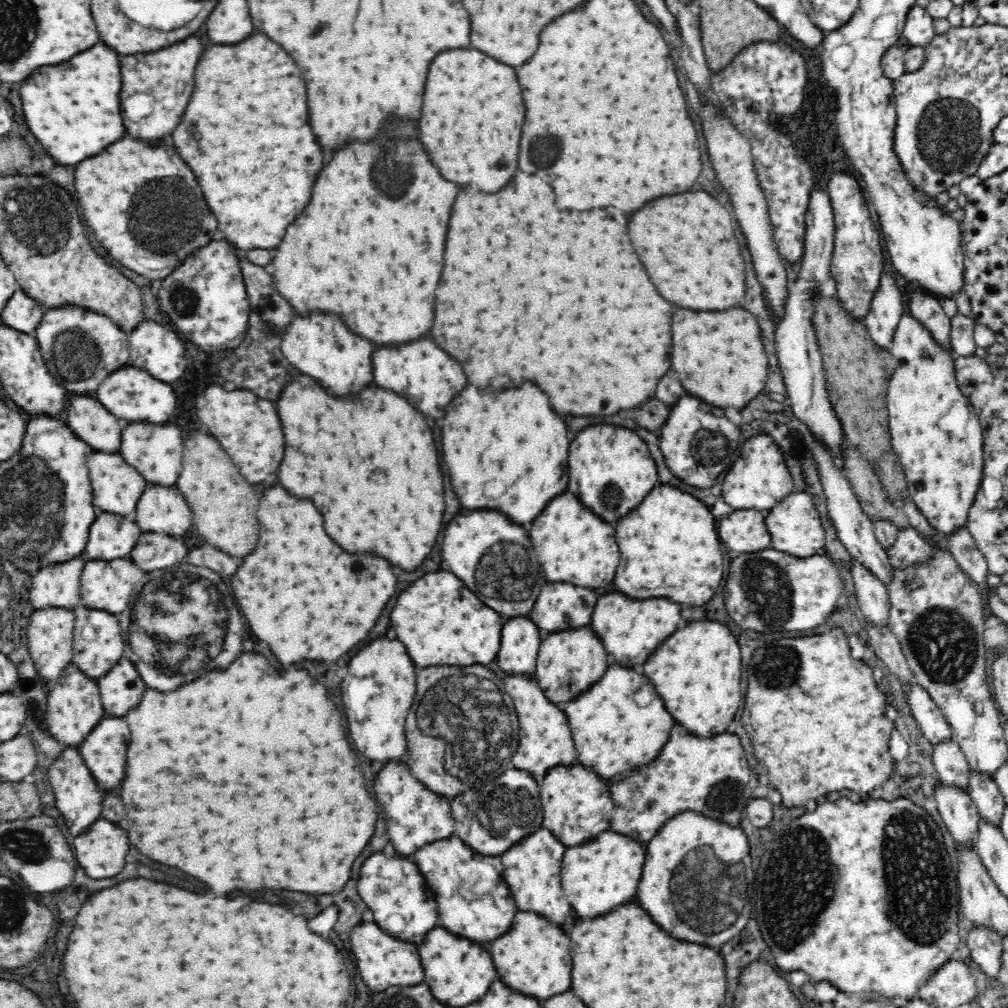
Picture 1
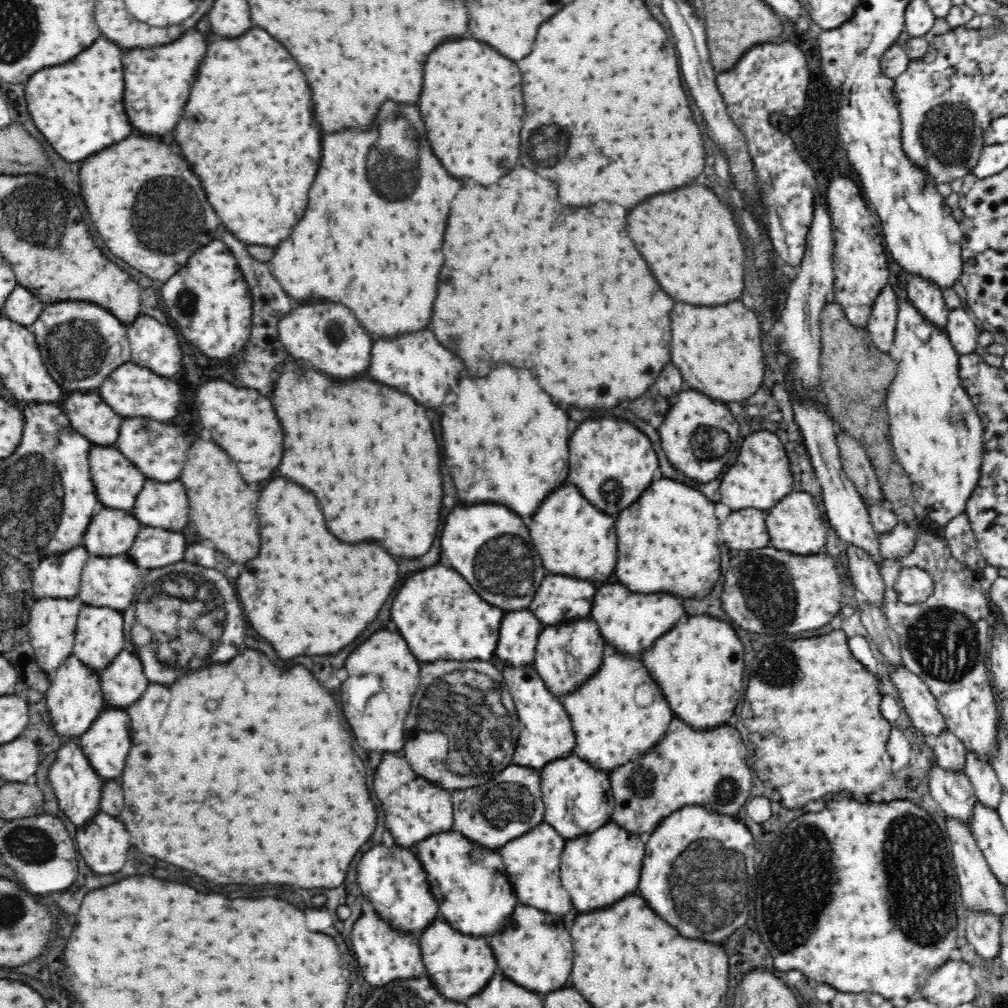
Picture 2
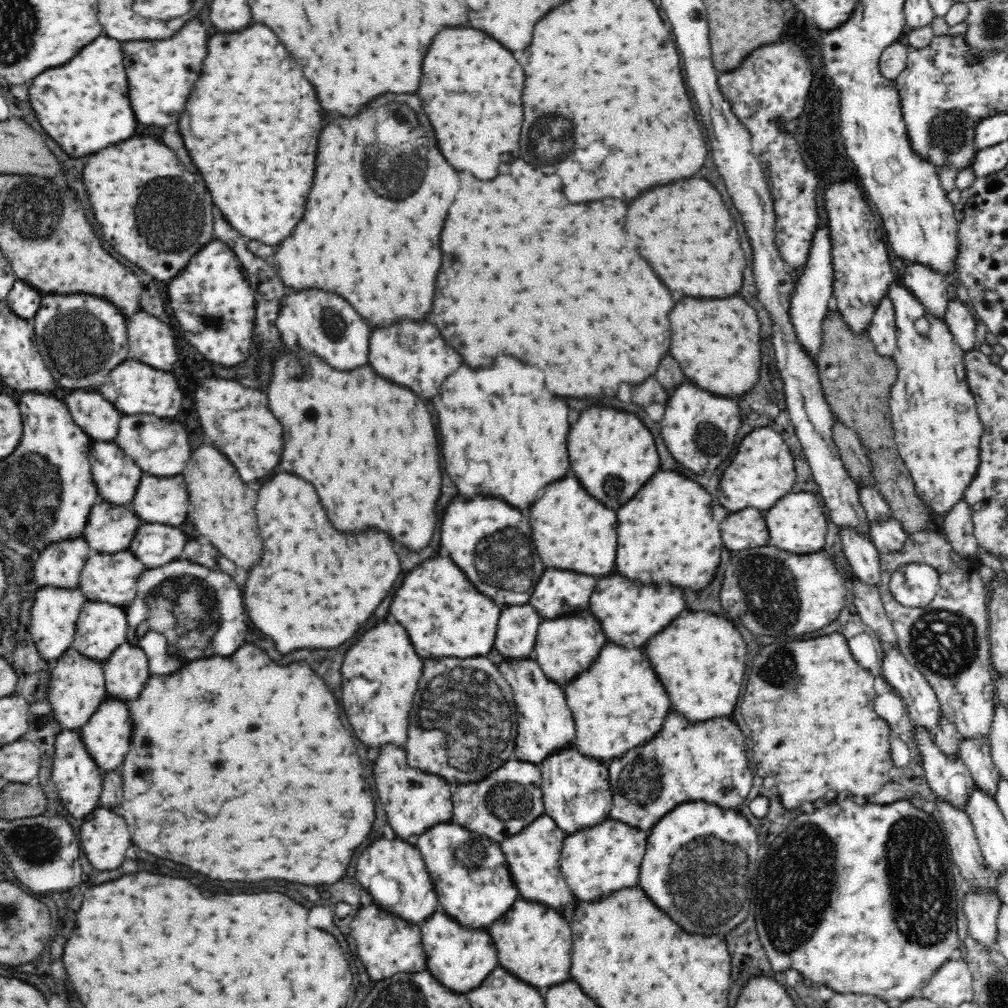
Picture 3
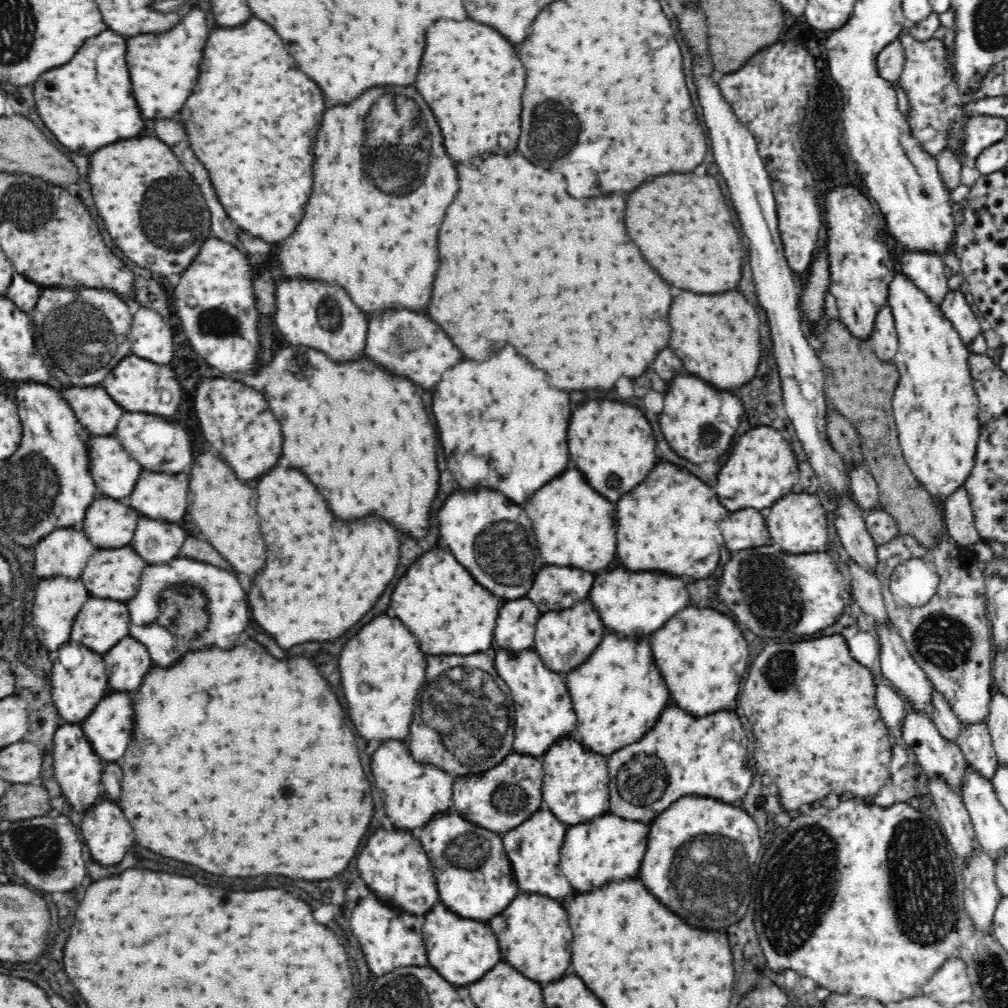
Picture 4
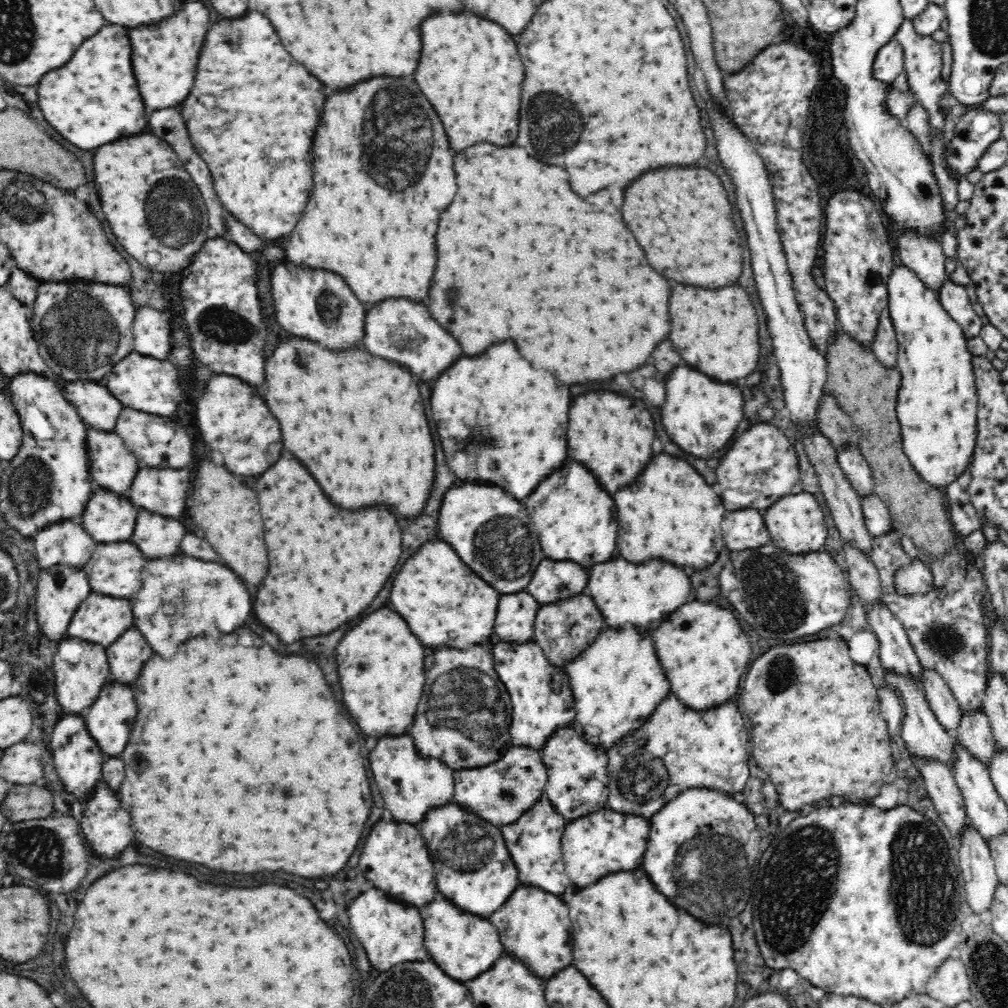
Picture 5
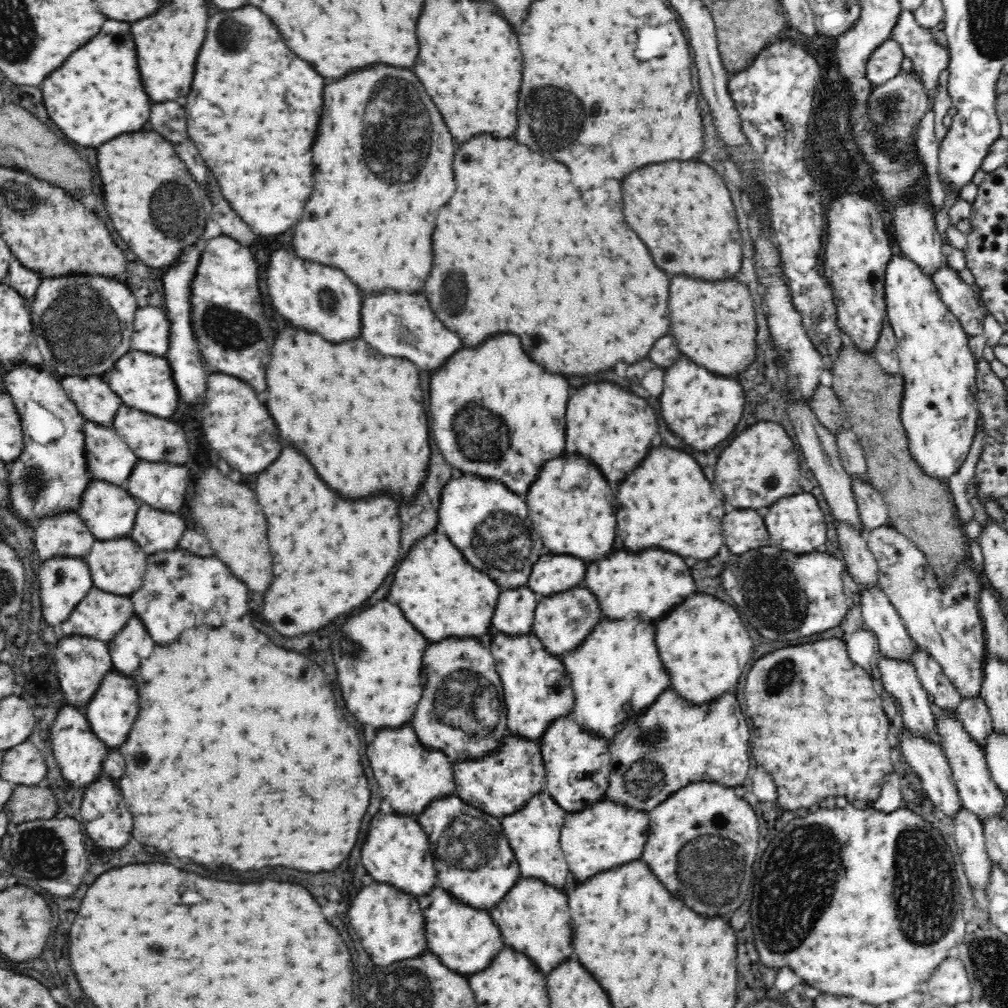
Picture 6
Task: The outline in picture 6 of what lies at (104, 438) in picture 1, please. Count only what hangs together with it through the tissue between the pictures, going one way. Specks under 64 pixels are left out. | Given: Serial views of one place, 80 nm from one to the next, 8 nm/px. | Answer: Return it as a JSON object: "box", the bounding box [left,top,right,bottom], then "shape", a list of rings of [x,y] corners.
{"box":[61,375,123,426],"shape":[[[98,375],[62,377],[61,387],[71,398],[85,421],[112,426],[112,420],[123,402]]]}

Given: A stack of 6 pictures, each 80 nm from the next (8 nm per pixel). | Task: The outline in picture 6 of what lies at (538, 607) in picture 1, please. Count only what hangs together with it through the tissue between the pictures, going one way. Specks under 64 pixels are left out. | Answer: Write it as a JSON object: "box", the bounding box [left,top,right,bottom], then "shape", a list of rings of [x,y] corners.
{"box":[527,553,586,598],"shape":[[[544,553],[532,566],[527,587],[539,598],[550,598],[556,593],[580,586],[586,570],[586,564],[576,556],[554,556],[554,553]]]}

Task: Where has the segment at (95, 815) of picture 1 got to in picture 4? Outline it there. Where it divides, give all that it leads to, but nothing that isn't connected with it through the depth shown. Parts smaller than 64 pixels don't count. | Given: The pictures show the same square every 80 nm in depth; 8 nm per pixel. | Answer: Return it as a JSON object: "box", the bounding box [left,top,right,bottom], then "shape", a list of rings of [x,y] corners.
{"box":[54,723,104,813],"shape":[[[66,723],[56,730],[54,734],[54,774],[72,810],[84,813],[100,801],[103,791],[101,776],[104,767],[104,762],[96,755],[96,752],[93,752],[92,745],[84,737],[80,724]]]}

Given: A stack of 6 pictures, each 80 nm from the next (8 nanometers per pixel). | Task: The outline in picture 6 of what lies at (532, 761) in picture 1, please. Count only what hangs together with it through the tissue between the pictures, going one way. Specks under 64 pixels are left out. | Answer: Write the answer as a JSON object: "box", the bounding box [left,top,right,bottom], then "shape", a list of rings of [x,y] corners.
{"box":[490,632,575,743],"shape":[[[532,632],[525,635],[514,635],[513,637],[508,637],[508,635],[500,634],[498,638],[496,638],[496,644],[498,646],[490,646],[490,650],[492,650],[493,658],[495,661],[495,669],[499,674],[500,682],[502,681],[502,716],[500,716],[500,722],[506,722],[506,728],[509,729],[510,734],[518,735],[518,737],[522,737],[522,739],[526,739],[528,741],[532,741],[533,743],[540,742],[542,735],[546,734],[546,730],[548,727],[560,717],[568,717],[572,714],[575,707],[575,696],[574,691],[571,688],[571,680],[566,672],[566,667],[558,657],[554,657],[546,650],[546,647],[542,644],[542,641],[536,637]]]}

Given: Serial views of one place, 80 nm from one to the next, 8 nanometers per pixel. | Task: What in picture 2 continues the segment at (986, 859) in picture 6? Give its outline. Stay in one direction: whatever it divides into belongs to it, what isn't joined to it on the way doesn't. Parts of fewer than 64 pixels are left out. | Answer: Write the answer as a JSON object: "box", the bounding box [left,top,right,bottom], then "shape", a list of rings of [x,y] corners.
{"box":[965,911,1001,961],"shape":[[[967,911],[965,926],[966,942],[984,961],[996,960],[1001,947],[1001,922],[992,913]]]}

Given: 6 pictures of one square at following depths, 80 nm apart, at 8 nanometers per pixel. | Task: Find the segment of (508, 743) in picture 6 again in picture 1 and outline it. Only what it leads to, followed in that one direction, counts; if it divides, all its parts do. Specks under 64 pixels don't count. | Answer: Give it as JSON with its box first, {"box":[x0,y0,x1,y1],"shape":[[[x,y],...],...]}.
{"box":[450,769,543,857],"shape":[[[508,769],[492,782],[480,782],[476,790],[456,795],[450,803],[455,820],[453,834],[485,857],[502,856],[511,846],[534,834],[543,823],[538,782],[520,769]]]}

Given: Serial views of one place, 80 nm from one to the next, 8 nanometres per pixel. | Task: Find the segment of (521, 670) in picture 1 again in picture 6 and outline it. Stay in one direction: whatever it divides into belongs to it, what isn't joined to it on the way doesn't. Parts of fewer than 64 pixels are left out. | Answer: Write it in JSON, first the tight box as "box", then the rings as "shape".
{"box":[492,586,540,637],"shape":[[[526,586],[502,589],[499,596],[492,626],[508,637],[532,632],[535,609],[540,600],[537,594]]]}

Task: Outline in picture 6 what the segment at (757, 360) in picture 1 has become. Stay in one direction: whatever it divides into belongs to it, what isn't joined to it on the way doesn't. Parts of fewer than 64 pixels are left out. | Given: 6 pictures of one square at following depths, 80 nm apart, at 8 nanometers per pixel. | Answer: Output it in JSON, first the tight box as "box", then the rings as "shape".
{"box":[668,276,756,376],"shape":[[[674,276],[670,284],[670,306],[668,306],[672,322],[670,334],[676,338],[680,352],[698,366],[704,366],[720,376],[732,376],[747,370],[756,356],[756,316],[748,288],[736,280],[704,282],[685,276]]]}

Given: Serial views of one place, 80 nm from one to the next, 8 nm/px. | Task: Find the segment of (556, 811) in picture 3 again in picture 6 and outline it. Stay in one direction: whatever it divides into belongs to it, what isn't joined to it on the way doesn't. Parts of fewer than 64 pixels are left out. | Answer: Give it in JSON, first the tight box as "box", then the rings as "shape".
{"box":[539,716,611,813],"shape":[[[570,716],[557,718],[542,735],[539,742],[541,755],[544,759],[547,786],[545,791],[560,805],[567,813],[577,813],[591,807],[593,804],[606,799],[606,791],[609,787],[608,775],[611,773],[611,756],[609,741],[590,735],[585,732]]]}

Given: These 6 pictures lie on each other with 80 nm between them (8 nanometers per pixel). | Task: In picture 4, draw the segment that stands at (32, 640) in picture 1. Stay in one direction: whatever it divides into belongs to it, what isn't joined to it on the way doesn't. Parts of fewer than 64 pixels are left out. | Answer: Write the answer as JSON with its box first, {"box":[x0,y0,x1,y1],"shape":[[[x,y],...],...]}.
{"box":[32,577,89,656],"shape":[[[54,577],[39,581],[35,588],[32,622],[34,622],[34,632],[38,636],[38,640],[42,640],[40,642],[42,648],[46,648],[48,652],[54,652],[55,656],[56,651],[63,644],[71,641],[71,632],[76,615],[89,598],[81,579]]]}

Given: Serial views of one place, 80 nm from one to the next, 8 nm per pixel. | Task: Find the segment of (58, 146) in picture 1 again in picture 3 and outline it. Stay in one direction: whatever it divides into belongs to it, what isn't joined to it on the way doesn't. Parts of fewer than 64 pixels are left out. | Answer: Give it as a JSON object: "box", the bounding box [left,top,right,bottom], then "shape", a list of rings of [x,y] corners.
{"box":[28,36,138,158],"shape":[[[98,36],[92,44],[84,46],[84,50],[80,50],[80,54],[72,58],[72,62],[46,70],[32,80],[28,92],[30,92],[30,102],[36,112],[36,118],[40,120],[46,134],[72,158],[94,154],[102,148],[128,140],[130,136],[136,134],[138,122],[128,102],[128,84],[126,84],[126,72],[124,72],[122,58],[123,50],[120,42],[108,36]]]}

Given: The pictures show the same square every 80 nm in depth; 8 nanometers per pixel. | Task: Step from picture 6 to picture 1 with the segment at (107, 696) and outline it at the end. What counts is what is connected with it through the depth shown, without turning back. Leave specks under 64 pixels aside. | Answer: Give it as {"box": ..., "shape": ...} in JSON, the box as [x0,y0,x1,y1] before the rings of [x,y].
{"box":[78,715,130,794],"shape":[[[106,715],[78,747],[80,757],[84,759],[84,764],[90,769],[90,773],[92,773],[96,785],[99,786],[104,794],[106,794],[106,792],[112,792],[112,790],[114,790],[116,786],[120,786],[120,782],[124,780],[124,772],[126,772],[126,752],[128,750],[129,739],[130,730],[125,719]]]}

